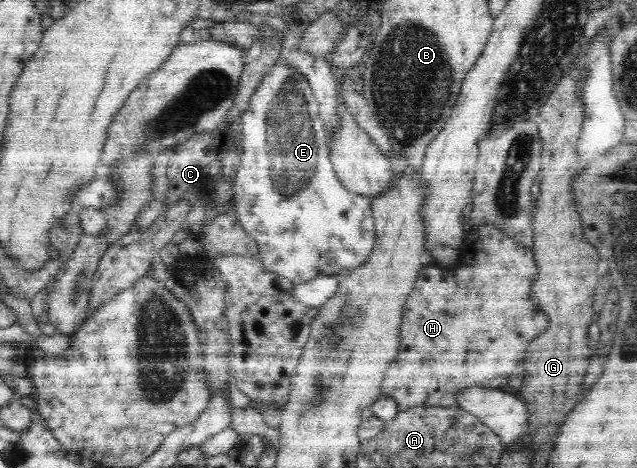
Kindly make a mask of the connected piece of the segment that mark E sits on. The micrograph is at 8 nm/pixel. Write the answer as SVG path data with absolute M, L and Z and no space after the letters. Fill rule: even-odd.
M275 65L258 83L256 91L250 96L248 109L241 115L242 148L237 158L237 169L234 171L234 197L236 197L236 212L246 233L258 244L258 257L263 261L265 268L271 272L278 273L300 285L322 275L338 275L344 269L358 269L362 267L370 253L374 249L374 239L376 237L374 218L372 217L372 202L363 195L352 193L349 189L342 186L342 183L335 175L335 171L330 159L330 145L321 122L321 110L319 103L314 97L312 88L296 68L290 65Z

